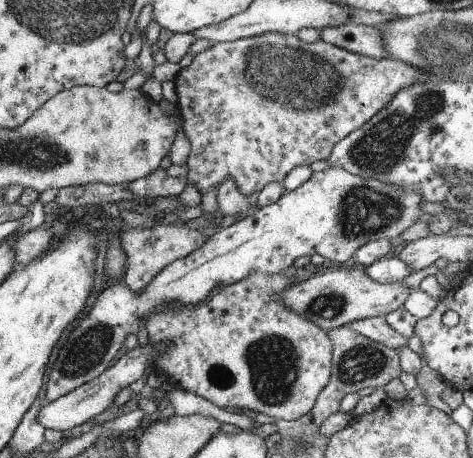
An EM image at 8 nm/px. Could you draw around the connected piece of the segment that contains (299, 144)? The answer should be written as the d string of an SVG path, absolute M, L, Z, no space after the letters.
M268 32L268 34L260 34L260 36L214 43L210 48L195 54L194 58L190 60L190 64L181 68L172 80L177 96L176 108L182 117L182 130L188 144L190 144L190 150L185 161L186 170L188 170L186 172L186 185L196 186L201 195L206 194L211 189L216 191L222 181L231 179L236 184L238 192L248 198L248 194L259 192L270 182L281 182L294 167L302 164L304 166L310 165L314 160L324 160L339 140L345 138L350 132L360 129L360 126L373 118L374 114L381 110L396 95L398 90L412 85L415 81L425 81L426 79L432 78L421 69L414 69L401 61L388 58L369 58L336 48L336 46L322 41L307 43L298 40L294 33Z

